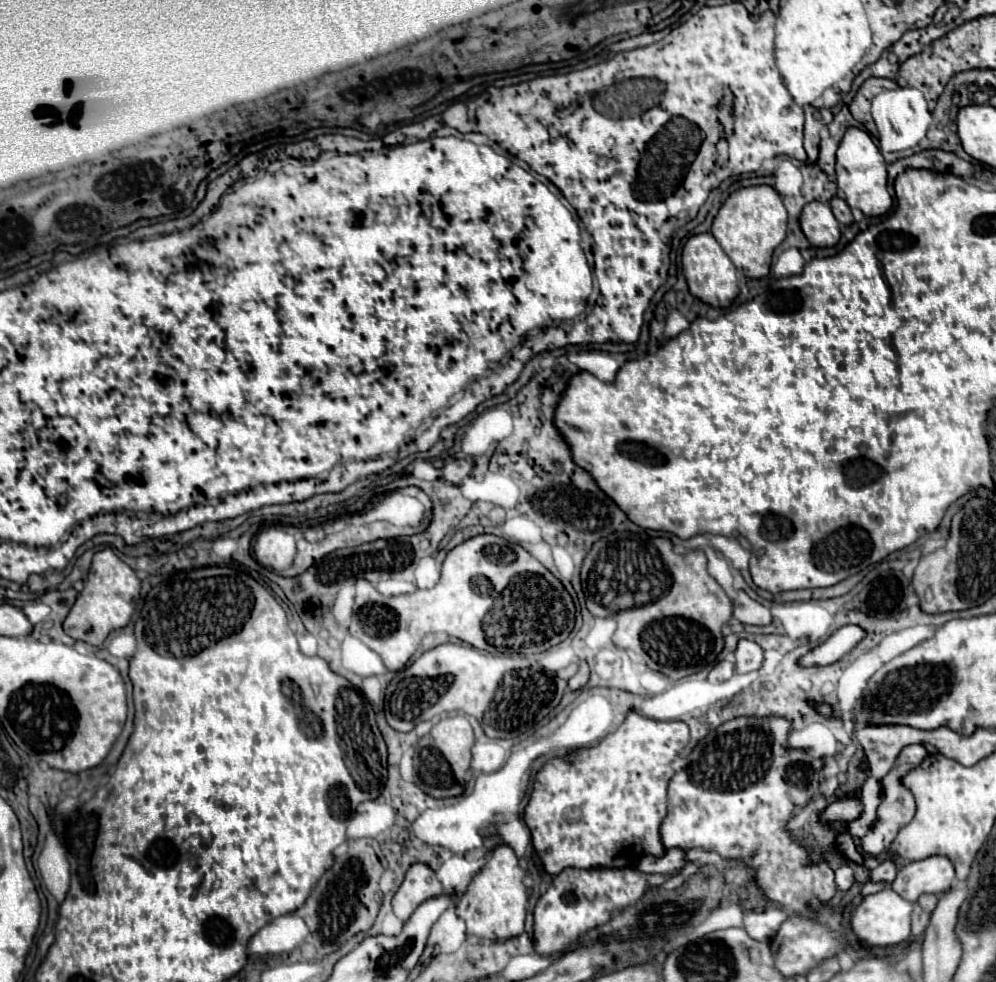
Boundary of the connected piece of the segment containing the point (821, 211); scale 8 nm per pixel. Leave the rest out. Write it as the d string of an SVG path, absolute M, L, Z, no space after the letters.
M809 202L801 214L801 228L811 246L831 248L839 242L839 222L825 202Z

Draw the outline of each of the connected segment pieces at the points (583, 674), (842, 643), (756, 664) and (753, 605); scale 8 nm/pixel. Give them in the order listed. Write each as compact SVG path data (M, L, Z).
M579 662L579 672L569 680L569 690L579 690L589 682L589 666L587 662Z
M843 626L839 628L827 642L813 648L801 658L803 666L827 666L841 660L855 644L865 636L865 630L859 626Z
M739 640L735 658L737 658L735 666L737 666L739 674L759 670L763 664L763 648L753 640Z
M743 590L739 592L737 600L733 602L733 616L739 618L743 624L771 624L771 620L773 620L769 608L759 604L757 600L749 598Z

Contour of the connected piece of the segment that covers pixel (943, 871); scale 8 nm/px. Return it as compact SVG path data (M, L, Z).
M929 856L909 862L893 880L891 888L909 902L917 902L921 894L943 894L953 886L955 868L945 856Z

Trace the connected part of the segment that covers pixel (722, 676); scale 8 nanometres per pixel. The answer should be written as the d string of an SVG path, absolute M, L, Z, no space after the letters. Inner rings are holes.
M719 662L711 672L709 672L709 682L725 682L735 674L735 668L731 662Z

